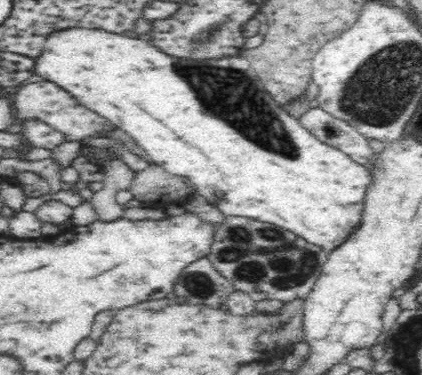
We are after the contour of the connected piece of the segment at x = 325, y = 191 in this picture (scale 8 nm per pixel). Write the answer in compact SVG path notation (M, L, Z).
M81 28L57 32L46 42L39 60L35 60L35 74L57 82L61 88L69 90L83 106L127 132L155 165L162 166L170 175L187 178L193 190L198 191L202 197L214 196L214 200L217 200L219 196L221 202L231 202L229 212L225 212L228 216L257 218L259 222L283 226L307 242L313 242L305 244L305 240L301 240L303 244L295 246L295 242L289 242L285 236L277 236L277 232L271 228L247 232L231 230L229 238L223 236L221 242L216 240L217 246L223 248L219 256L227 262L247 254L265 254L275 258L273 266L281 270L283 276L281 280L279 276L275 278L281 294L275 300L291 301L294 300L293 296L305 298L319 278L317 268L321 268L321 260L325 260L325 252L321 252L317 244L331 252L331 248L349 236L353 224L359 220L361 196L369 180L363 166L349 160L344 152L317 140L300 125L299 119L283 112L267 91L261 86L253 86L253 82L259 80L251 63L242 54L220 59L175 58L165 54L150 41Z

